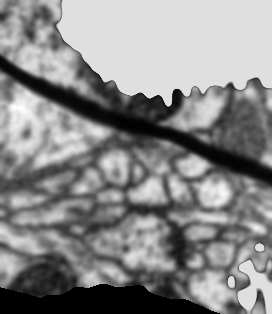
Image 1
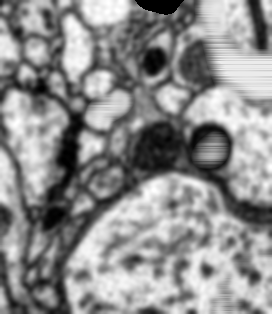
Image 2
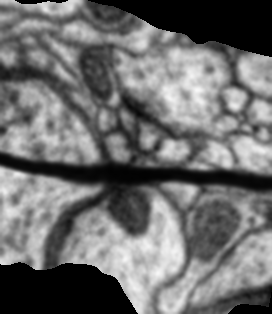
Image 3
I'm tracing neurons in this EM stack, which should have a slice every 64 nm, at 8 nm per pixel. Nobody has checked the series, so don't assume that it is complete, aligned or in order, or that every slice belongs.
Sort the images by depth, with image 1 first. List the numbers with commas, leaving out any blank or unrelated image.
1, 2, 3

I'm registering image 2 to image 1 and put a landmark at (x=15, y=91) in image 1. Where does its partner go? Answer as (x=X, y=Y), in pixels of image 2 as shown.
(x=143, y=290)

